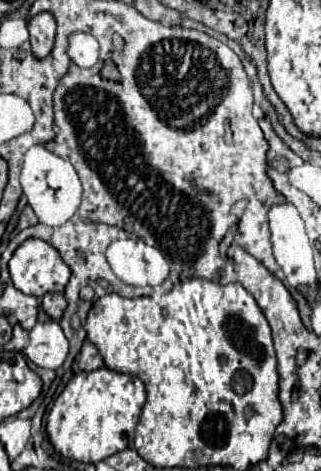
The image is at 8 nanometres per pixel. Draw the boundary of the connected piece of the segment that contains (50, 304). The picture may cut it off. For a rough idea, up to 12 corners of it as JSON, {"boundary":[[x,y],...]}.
{"boundary":[[62,293],[44,295],[42,309],[60,321],[66,299]]}

